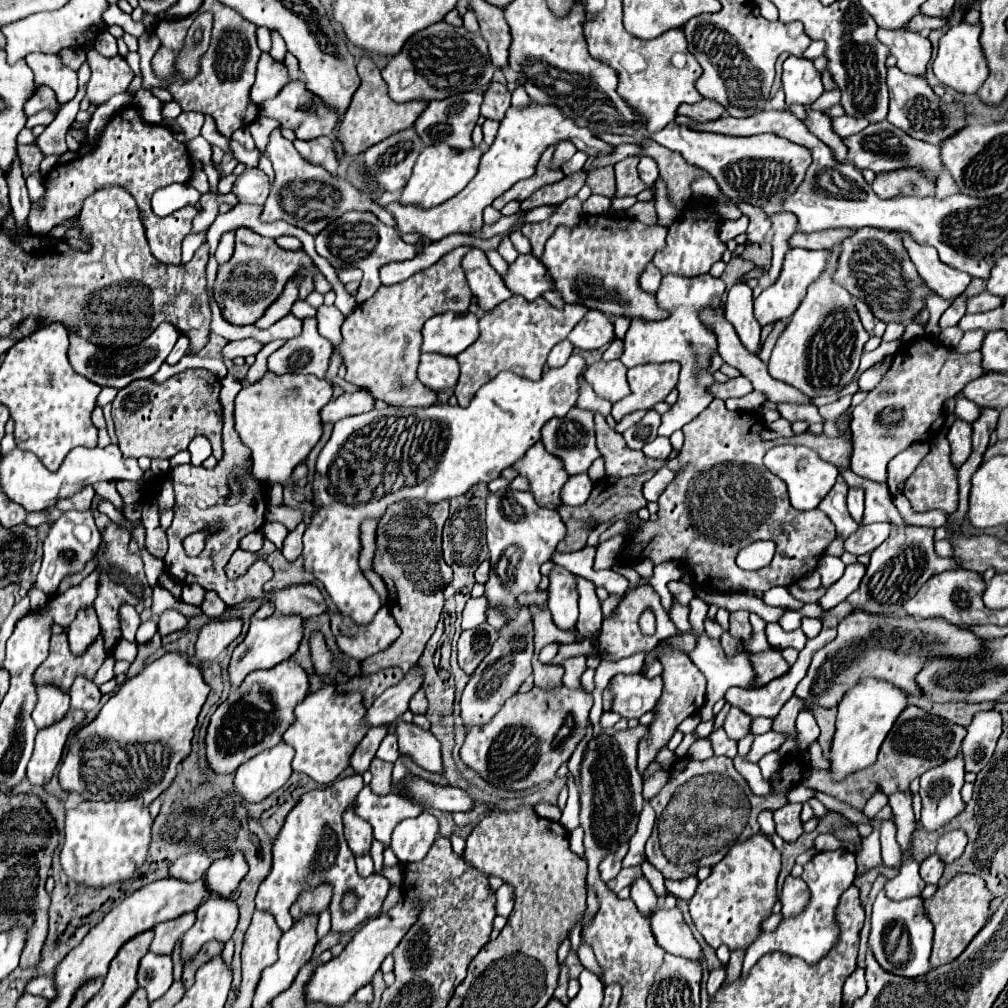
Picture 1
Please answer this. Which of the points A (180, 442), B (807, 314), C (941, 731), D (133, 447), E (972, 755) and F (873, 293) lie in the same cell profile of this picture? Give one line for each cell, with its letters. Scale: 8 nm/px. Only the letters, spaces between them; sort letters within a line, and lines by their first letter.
A D
B
C
E
F

